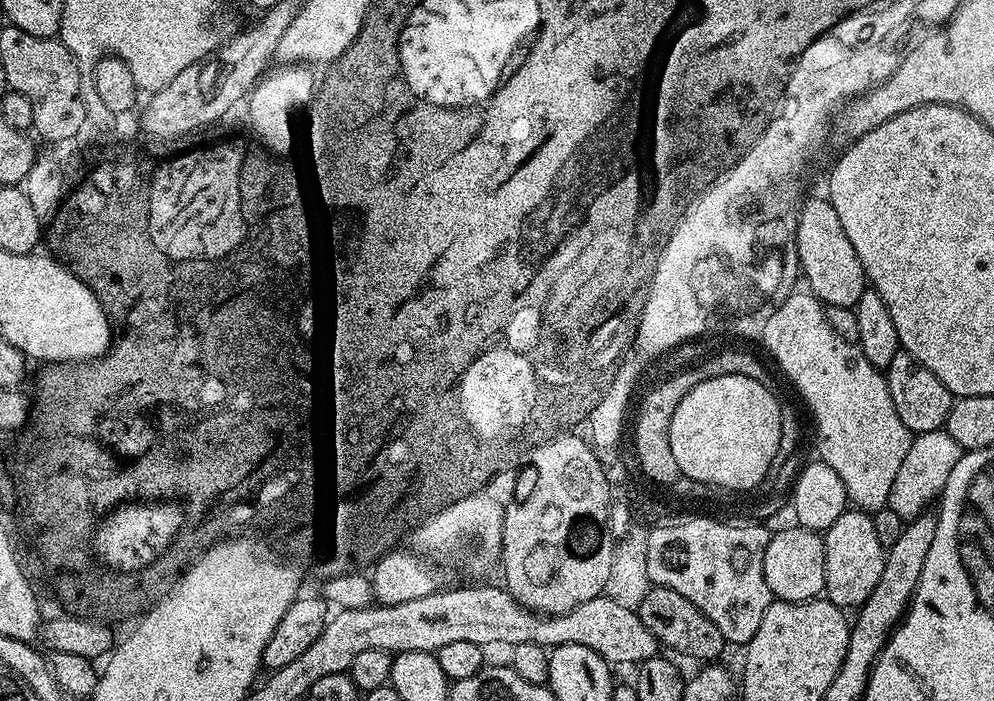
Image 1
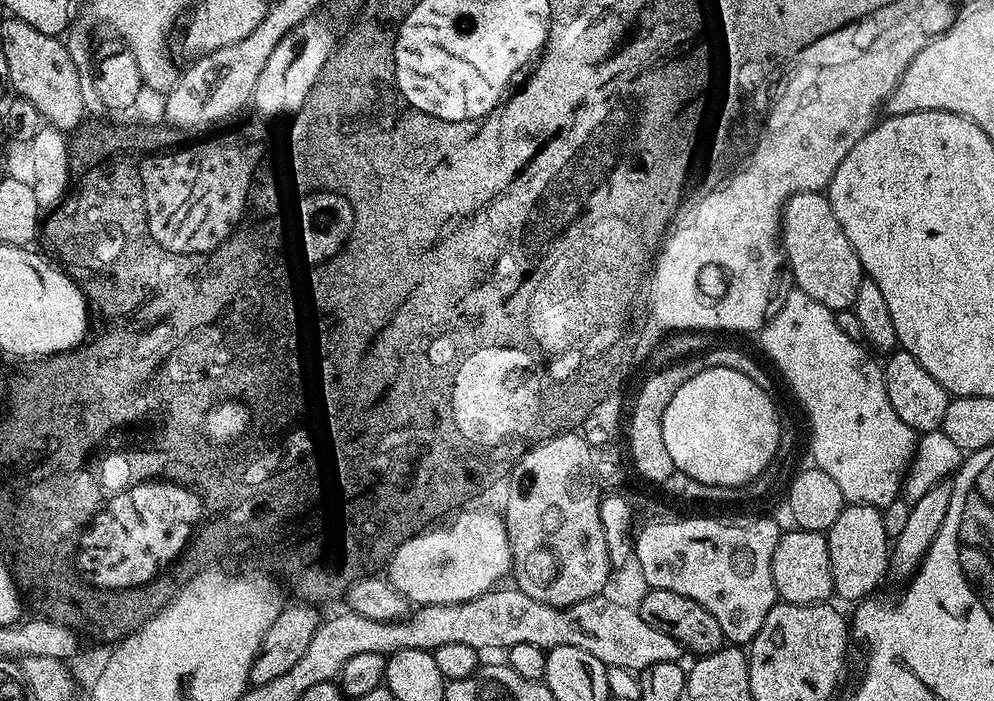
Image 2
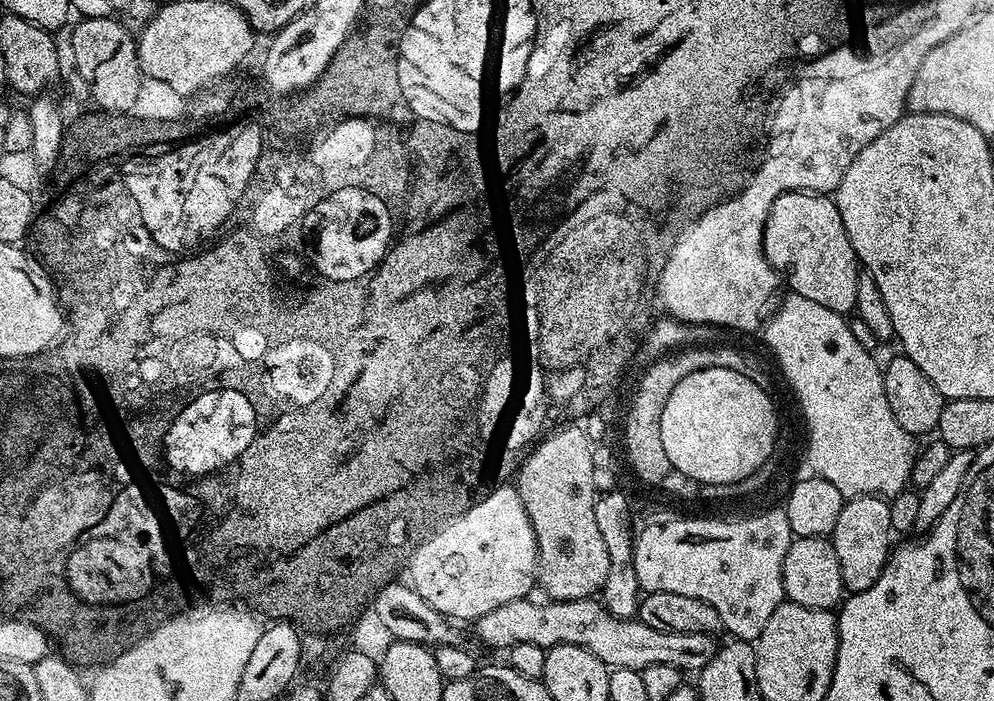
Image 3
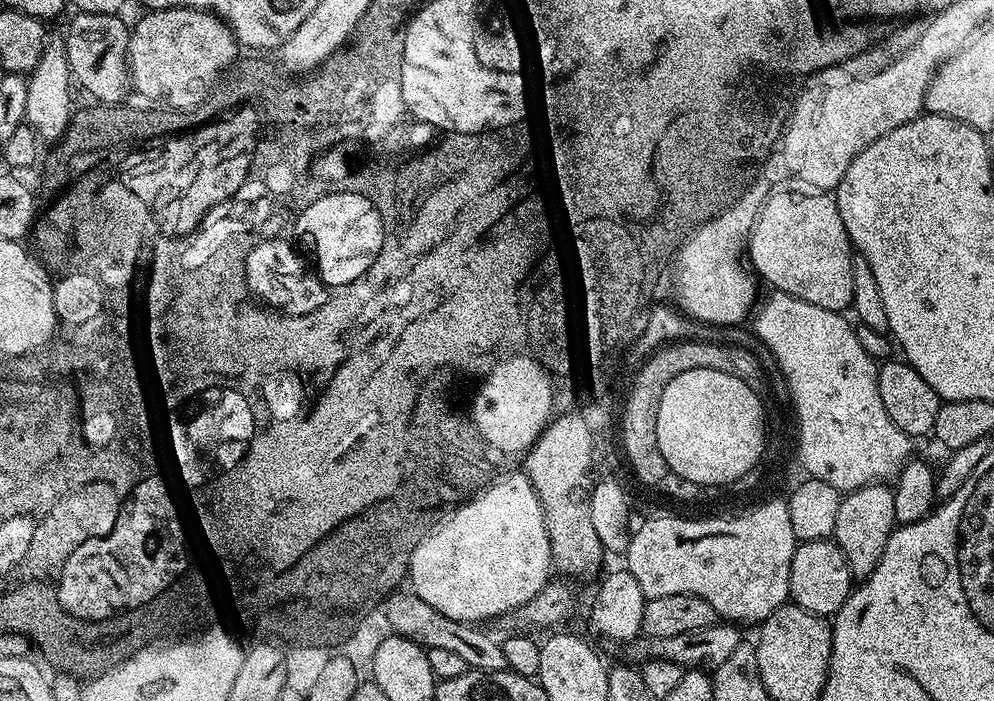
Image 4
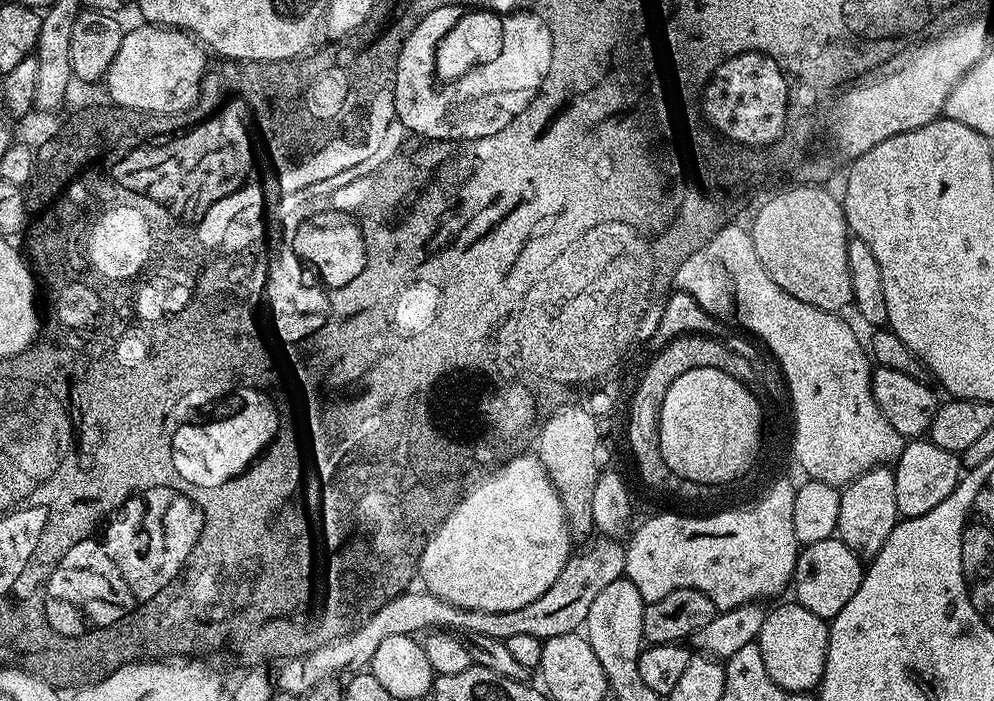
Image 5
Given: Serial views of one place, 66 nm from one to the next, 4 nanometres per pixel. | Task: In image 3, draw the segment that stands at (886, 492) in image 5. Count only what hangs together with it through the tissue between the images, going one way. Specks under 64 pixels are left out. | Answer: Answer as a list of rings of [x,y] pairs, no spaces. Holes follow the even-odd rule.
[[[854,496],[844,501],[842,514],[834,522],[831,537],[834,554],[838,554],[838,566],[842,566],[842,582],[849,593],[870,590],[888,565],[893,551],[894,533],[890,522],[890,503],[882,496]]]

